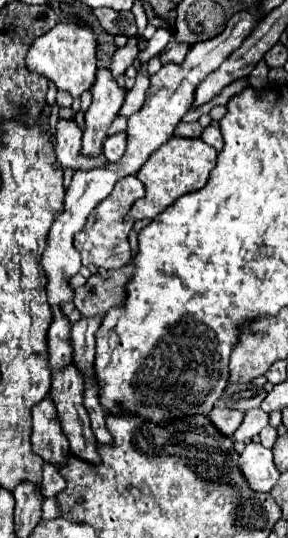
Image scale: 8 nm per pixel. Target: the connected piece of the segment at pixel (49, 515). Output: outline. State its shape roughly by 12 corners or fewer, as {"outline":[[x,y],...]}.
{"outline":[[48,498],[42,504],[42,520],[60,518],[56,498]]}

